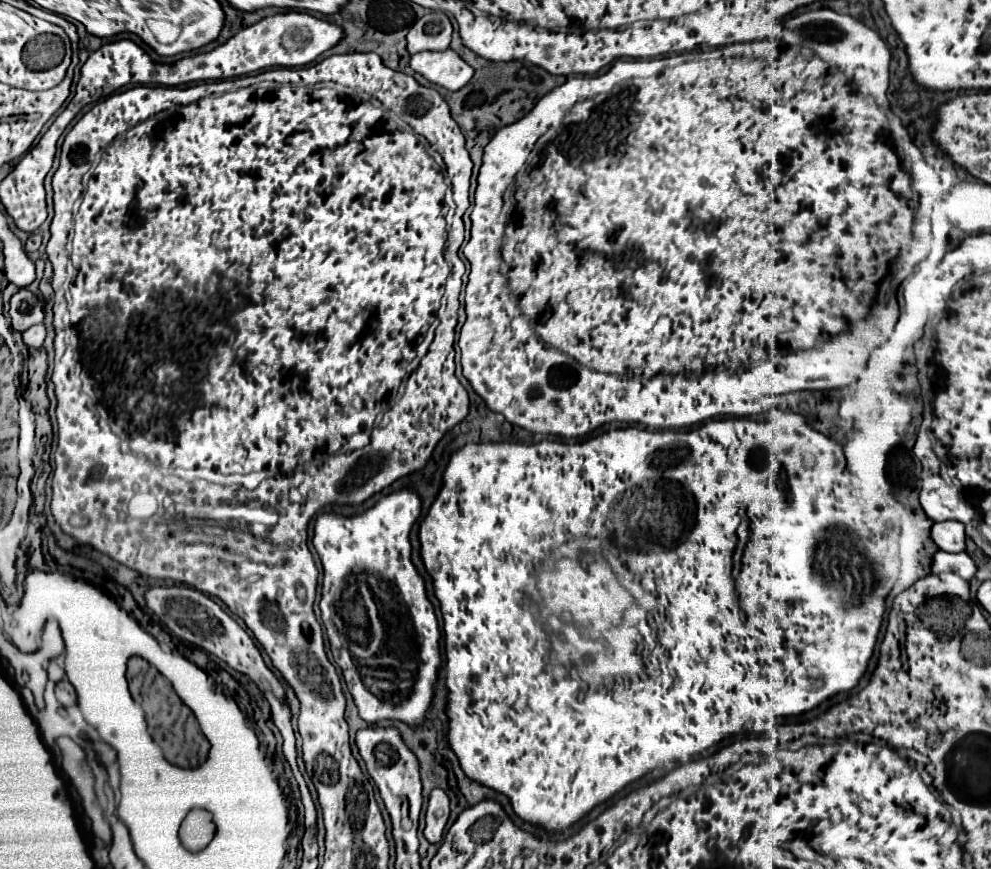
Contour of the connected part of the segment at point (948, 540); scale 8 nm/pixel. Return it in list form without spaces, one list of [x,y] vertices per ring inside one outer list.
[[[959,521],[935,523],[931,529],[931,537],[937,543],[937,547],[947,553],[965,551],[965,527]]]

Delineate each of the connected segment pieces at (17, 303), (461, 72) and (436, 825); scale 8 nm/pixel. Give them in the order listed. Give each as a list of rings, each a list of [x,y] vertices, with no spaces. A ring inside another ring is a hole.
[[[19,289],[11,297],[11,309],[9,309],[11,325],[17,331],[25,331],[31,325],[37,325],[43,321],[43,303],[29,291],[29,289]]]
[[[453,49],[415,53],[411,57],[411,69],[447,91],[459,91],[473,77],[473,67],[469,67]]]
[[[433,789],[429,795],[429,807],[427,807],[427,827],[425,827],[425,839],[429,843],[439,843],[443,837],[443,829],[449,819],[449,797],[443,789]]]

